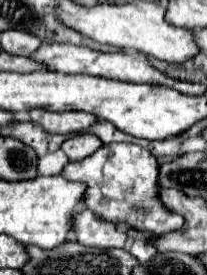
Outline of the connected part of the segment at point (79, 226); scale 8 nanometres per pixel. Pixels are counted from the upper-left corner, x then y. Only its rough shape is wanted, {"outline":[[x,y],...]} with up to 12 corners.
{"outline":[[89,209],[73,217],[73,241],[123,249],[127,233]]}

